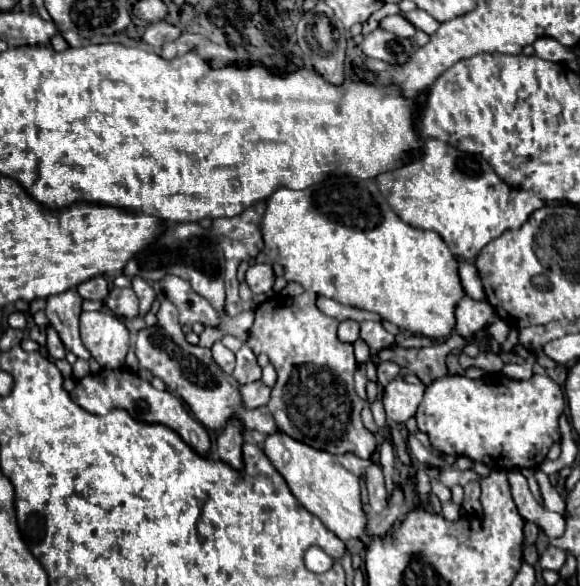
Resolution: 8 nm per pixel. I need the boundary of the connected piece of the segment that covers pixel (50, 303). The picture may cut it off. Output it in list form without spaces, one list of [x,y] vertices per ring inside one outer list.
[[[67,290],[63,294],[51,296],[47,300],[47,318],[63,342],[63,346],[73,352],[77,358],[89,360],[89,352],[83,348],[79,340],[79,314],[81,314],[81,296],[75,290]]]

